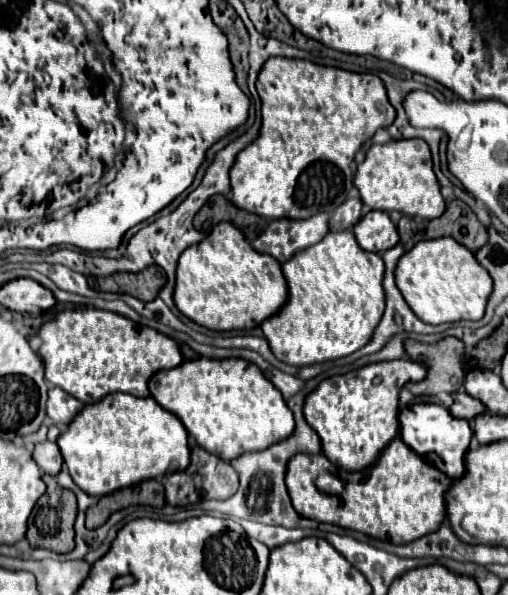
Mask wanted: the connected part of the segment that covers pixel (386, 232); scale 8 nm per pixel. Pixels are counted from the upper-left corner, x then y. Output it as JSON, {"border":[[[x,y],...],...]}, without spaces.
{"border":[[[372,210],[368,212],[364,218],[360,218],[358,226],[352,228],[354,236],[360,244],[362,250],[368,252],[384,252],[392,246],[396,246],[398,242],[398,232],[396,226],[390,222],[386,212],[380,210]]]}

